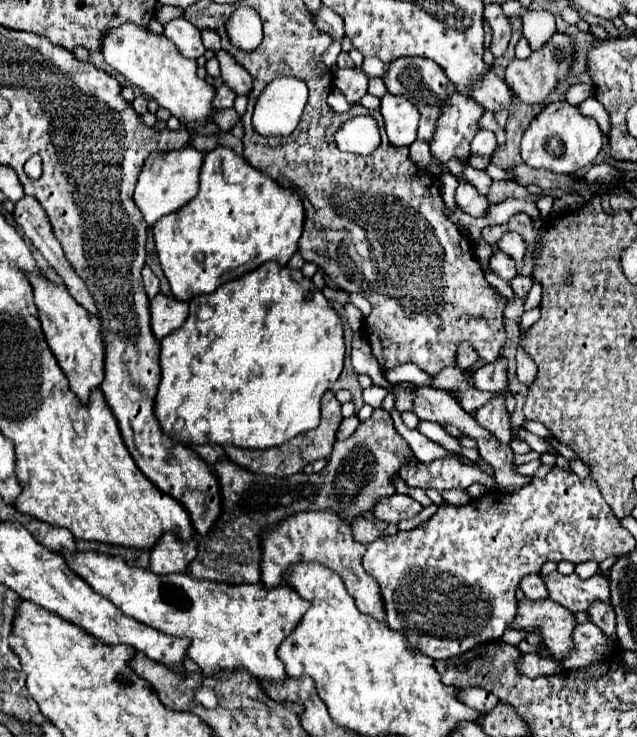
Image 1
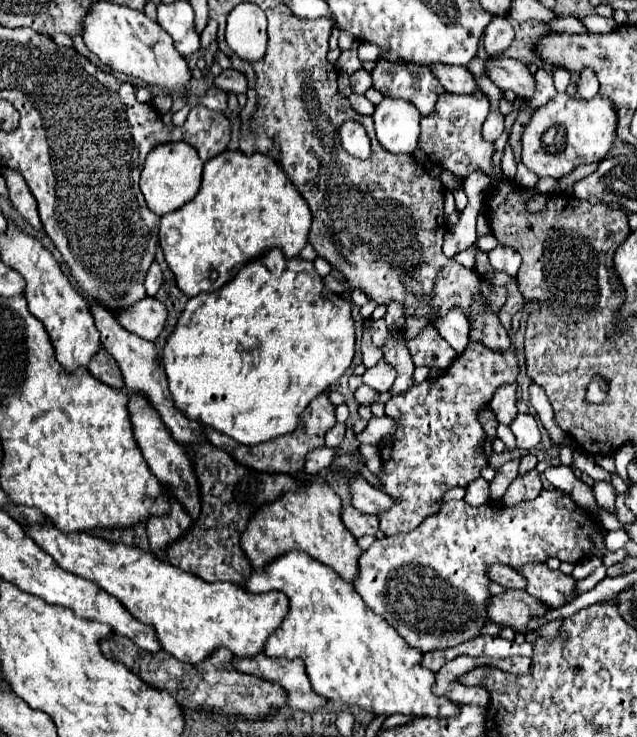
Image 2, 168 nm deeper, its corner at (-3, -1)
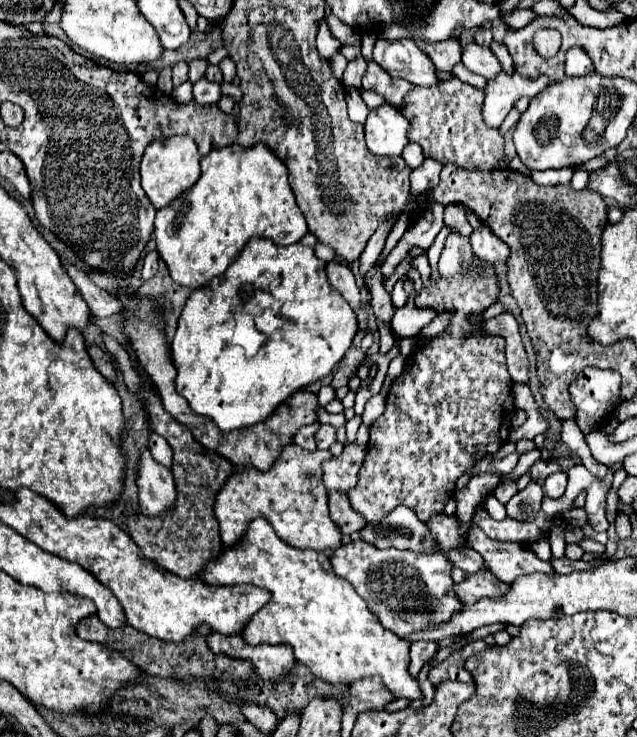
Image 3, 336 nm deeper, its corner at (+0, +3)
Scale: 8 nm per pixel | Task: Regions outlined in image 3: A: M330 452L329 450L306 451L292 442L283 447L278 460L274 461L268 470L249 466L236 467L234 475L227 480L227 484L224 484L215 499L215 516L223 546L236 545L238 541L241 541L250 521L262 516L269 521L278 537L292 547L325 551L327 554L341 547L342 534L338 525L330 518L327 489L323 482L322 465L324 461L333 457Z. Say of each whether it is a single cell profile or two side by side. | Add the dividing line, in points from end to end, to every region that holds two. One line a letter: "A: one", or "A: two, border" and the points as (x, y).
A: one

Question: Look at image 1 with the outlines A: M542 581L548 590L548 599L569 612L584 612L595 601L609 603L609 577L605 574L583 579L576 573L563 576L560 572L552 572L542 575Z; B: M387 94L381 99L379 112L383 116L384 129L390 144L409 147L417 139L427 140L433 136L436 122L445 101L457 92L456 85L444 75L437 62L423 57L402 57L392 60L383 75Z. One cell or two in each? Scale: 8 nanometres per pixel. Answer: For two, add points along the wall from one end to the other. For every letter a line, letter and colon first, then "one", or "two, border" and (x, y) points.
A: one
B: two, border (387, 93), (401, 94), (415, 106), (419, 116), (416, 130), (417, 138)

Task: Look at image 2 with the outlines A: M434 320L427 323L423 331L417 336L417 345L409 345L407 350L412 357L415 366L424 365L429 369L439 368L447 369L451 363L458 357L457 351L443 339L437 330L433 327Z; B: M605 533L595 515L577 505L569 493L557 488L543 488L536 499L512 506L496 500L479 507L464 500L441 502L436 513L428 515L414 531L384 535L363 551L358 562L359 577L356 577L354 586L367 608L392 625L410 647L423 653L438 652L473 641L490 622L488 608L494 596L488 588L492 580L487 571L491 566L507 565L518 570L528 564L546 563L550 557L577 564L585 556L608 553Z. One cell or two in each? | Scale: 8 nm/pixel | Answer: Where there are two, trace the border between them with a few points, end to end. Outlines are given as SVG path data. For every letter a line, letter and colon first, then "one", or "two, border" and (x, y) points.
A: one
B: one

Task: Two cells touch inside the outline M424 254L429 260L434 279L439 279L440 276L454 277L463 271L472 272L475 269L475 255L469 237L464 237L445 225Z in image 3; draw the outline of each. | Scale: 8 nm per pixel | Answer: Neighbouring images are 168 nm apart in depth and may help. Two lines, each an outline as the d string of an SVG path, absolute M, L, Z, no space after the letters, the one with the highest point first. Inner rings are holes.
M443 225L442 229L440 230L440 233L436 235L434 242L430 247L427 249L427 251L424 252L424 254L427 256L429 260L429 264L431 267L431 274L434 279L440 278L440 271L438 271L438 261L440 259L441 252L444 248L444 242L446 242L446 237L452 233L452 228L447 227Z
M452 231L445 241L437 264L440 276L454 277L463 271L472 272L475 269L475 255L472 252L469 237Z

